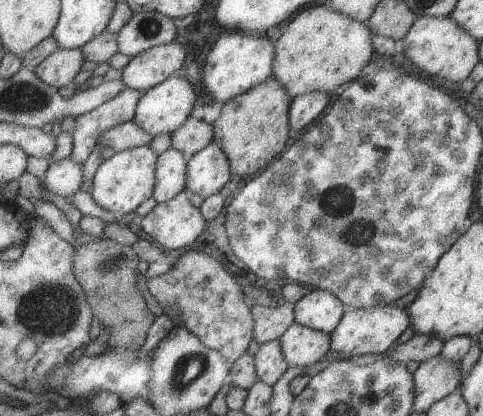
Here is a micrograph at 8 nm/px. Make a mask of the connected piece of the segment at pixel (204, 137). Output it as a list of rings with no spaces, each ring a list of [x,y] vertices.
[[[188,116],[184,123],[171,133],[171,147],[191,157],[213,141],[213,131],[212,124]]]

